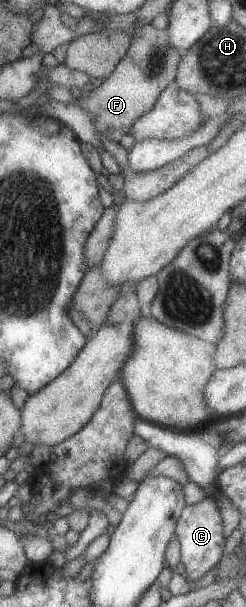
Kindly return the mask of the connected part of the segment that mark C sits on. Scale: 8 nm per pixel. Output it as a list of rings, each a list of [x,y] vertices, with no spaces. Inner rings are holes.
[[[204,498],[195,504],[186,505],[180,514],[175,534],[181,544],[181,562],[186,568],[184,576],[192,586],[222,560],[226,542],[222,528],[222,517],[214,500]]]

